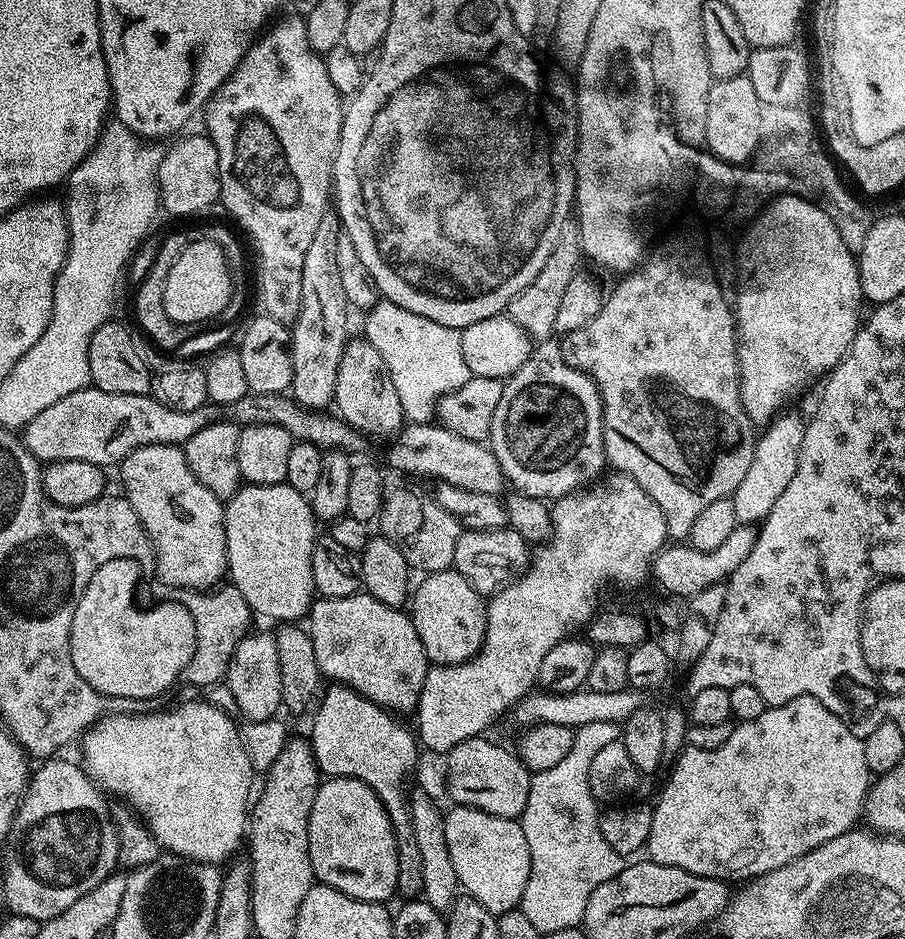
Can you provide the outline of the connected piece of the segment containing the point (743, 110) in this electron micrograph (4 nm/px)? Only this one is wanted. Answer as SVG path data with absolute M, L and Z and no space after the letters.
M745 74L716 80L706 102L706 134L704 144L712 155L733 166L747 165L761 147L760 135L764 132L764 116L754 82Z

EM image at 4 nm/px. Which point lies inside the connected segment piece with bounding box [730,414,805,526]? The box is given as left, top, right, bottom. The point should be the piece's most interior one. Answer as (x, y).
(774, 462)

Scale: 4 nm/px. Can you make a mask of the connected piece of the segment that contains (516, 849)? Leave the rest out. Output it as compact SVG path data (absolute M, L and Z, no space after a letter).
M477 808L449 809L444 818L446 850L450 850L450 862L454 862L454 874L458 874L461 889L491 912L519 909L526 878L530 878L530 846L526 846L522 826L516 820L486 814Z

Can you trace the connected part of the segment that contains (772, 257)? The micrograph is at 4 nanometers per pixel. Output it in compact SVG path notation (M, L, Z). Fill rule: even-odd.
M778 196L755 217L754 223L744 240L744 253L738 256L734 293L736 357L740 363L742 406L753 425L764 426L777 415L776 408L784 400L798 395L816 379L827 377L838 366L862 323L860 304L865 303L865 298L857 257L842 242L830 214L800 196Z

